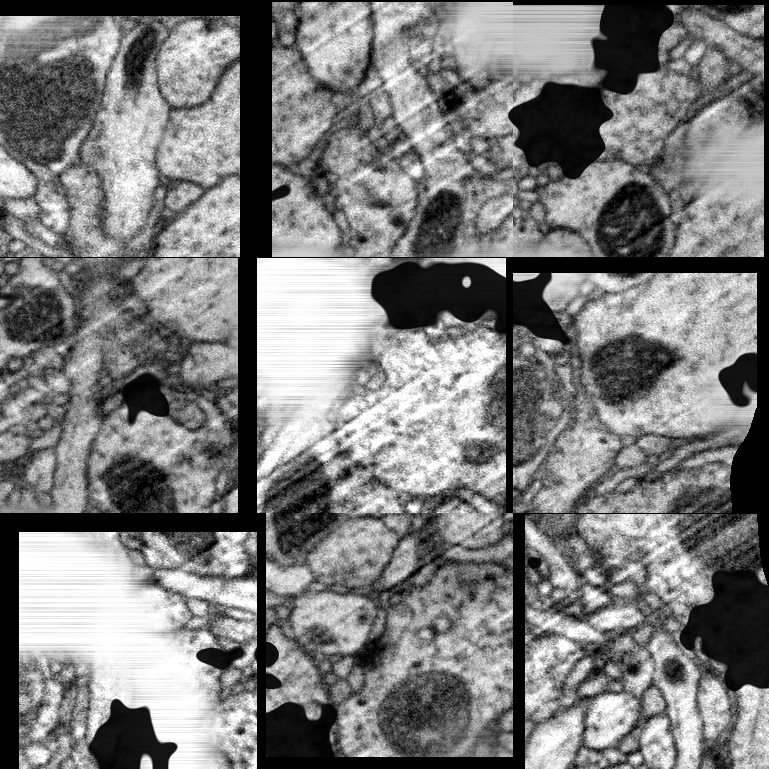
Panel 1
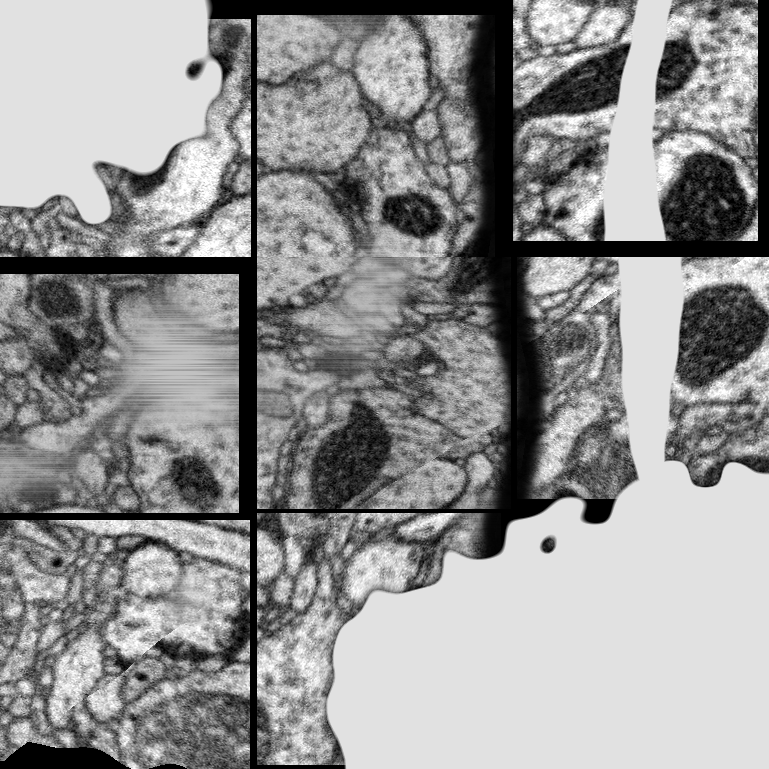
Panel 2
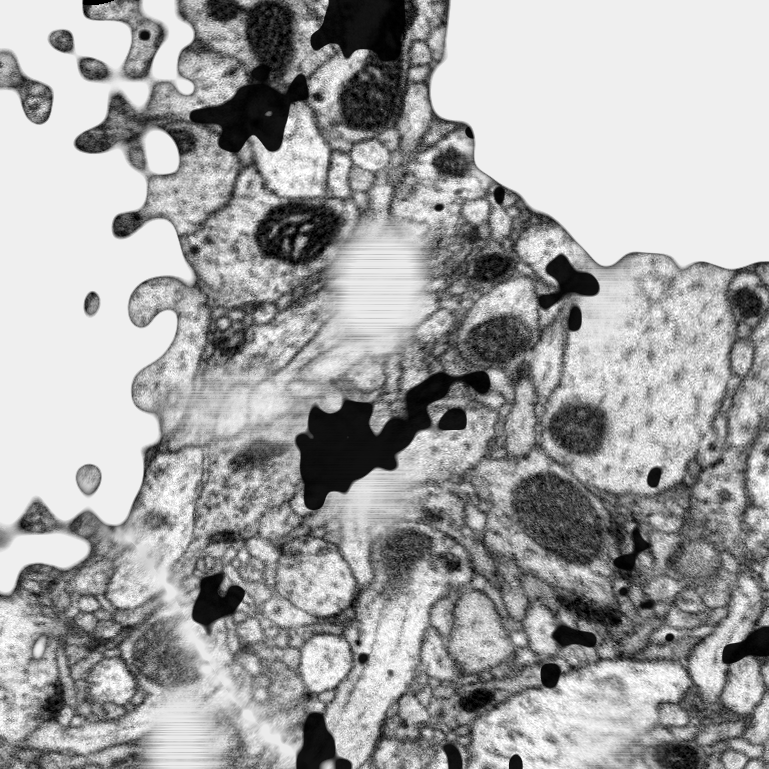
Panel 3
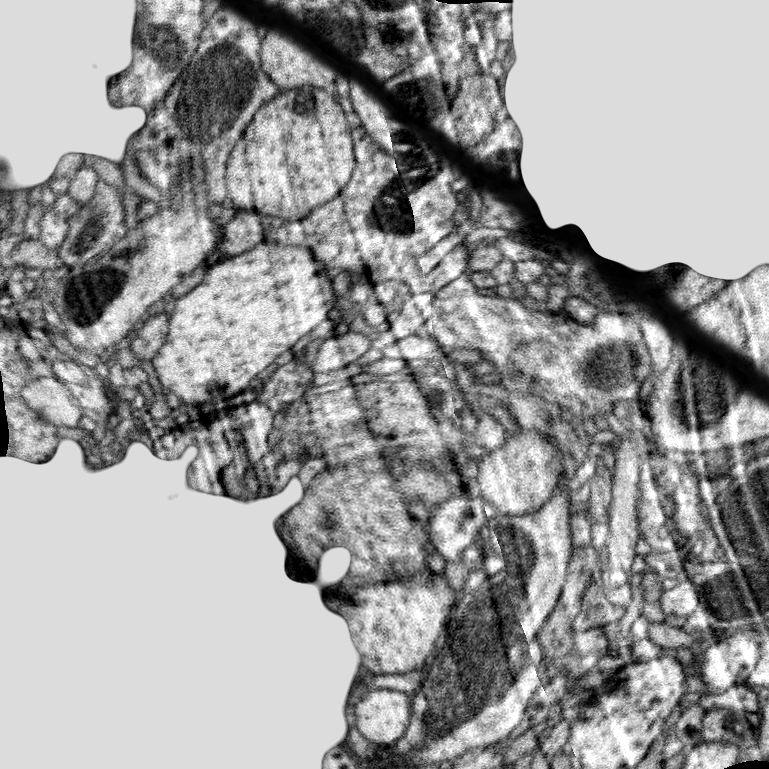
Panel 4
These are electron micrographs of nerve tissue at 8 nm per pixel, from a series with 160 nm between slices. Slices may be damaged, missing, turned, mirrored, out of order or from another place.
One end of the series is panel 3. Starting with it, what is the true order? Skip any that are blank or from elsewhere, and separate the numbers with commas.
3, 4, 2, 1

